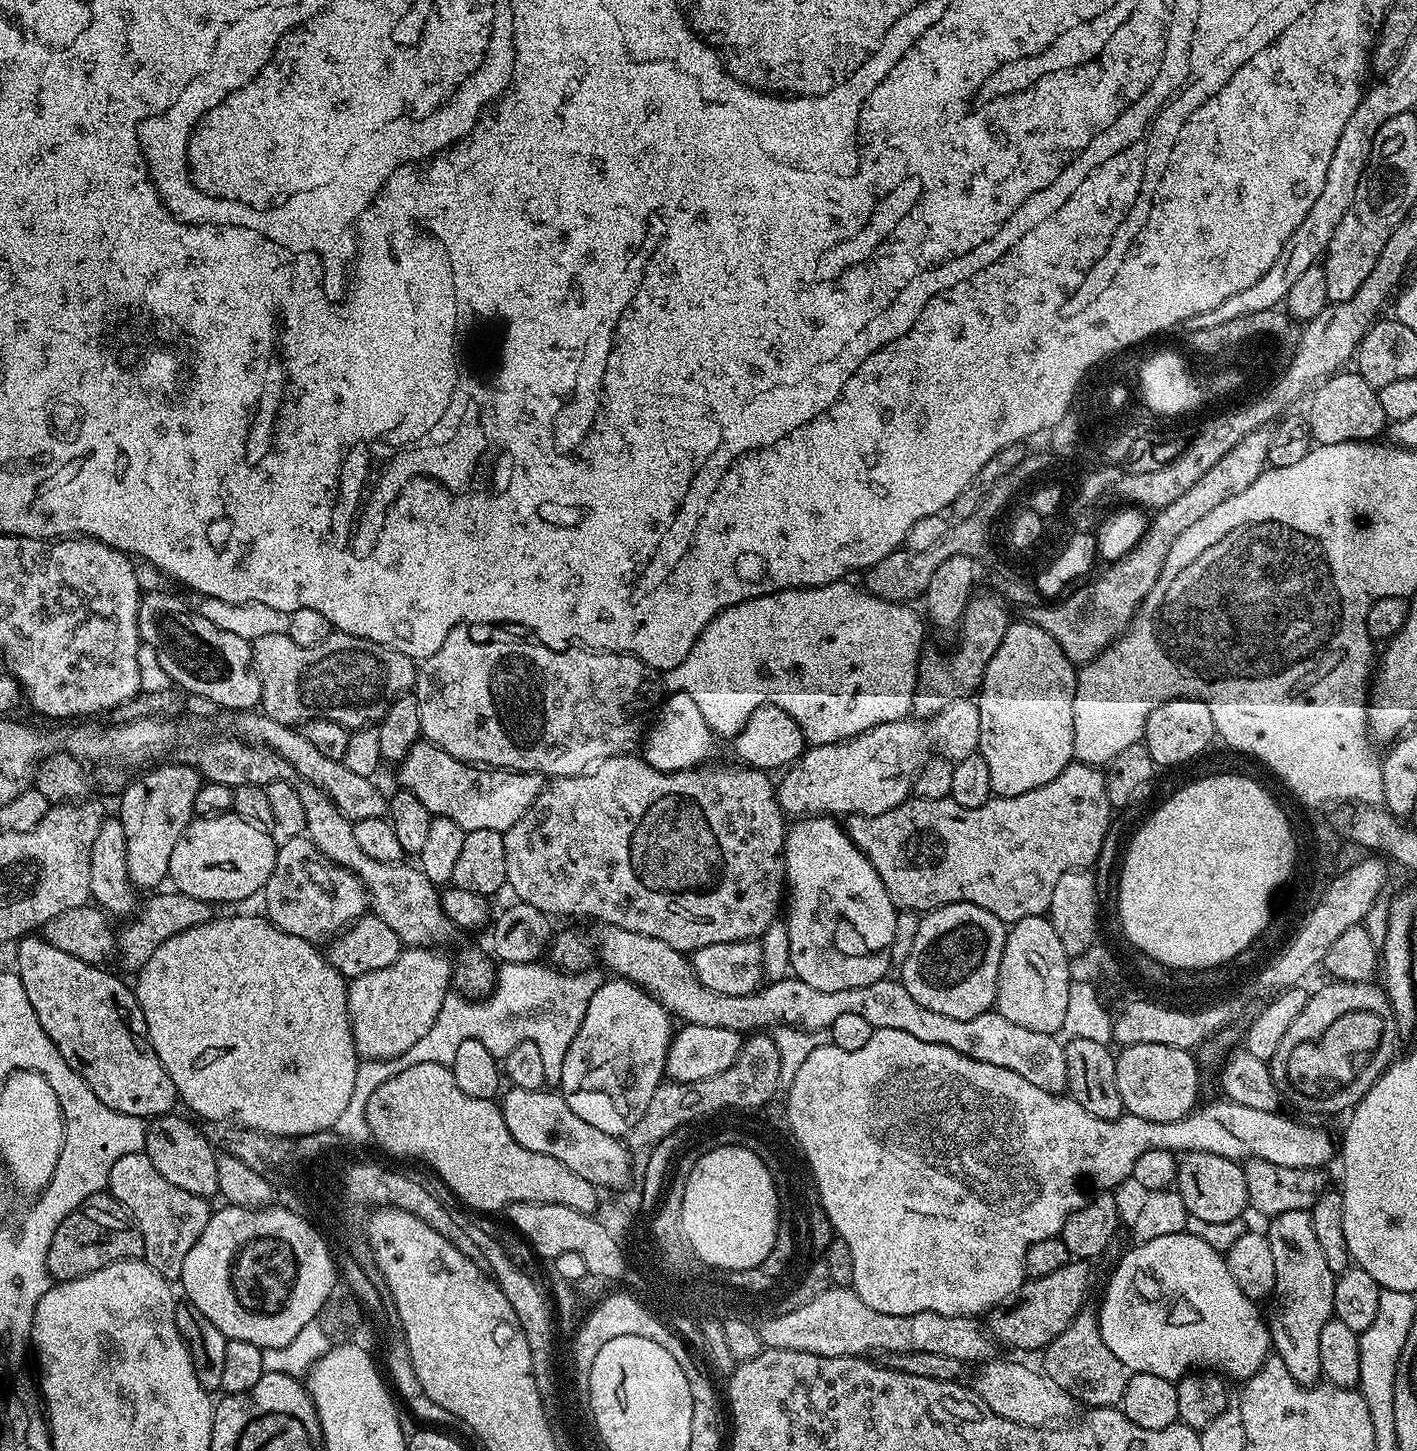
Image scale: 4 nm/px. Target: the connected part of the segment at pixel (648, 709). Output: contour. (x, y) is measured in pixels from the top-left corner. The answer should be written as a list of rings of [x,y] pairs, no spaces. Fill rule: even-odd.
[[[464,626],[450,630],[450,634],[444,639],[438,651],[419,665],[414,695],[418,702],[420,731],[427,743],[437,744],[443,752],[464,760],[467,764],[487,766],[492,770],[507,768],[513,772],[539,772],[545,778],[581,775],[593,766],[601,764],[602,761],[609,760],[611,756],[631,753],[635,749],[632,747],[635,744],[637,747],[641,743],[646,732],[646,725],[661,699],[662,680],[657,669],[651,668],[637,656],[630,656],[627,652],[602,652],[583,646],[568,646],[563,650],[549,648],[547,644],[539,643],[532,638],[527,638],[528,640],[475,640],[467,631],[471,632]]]

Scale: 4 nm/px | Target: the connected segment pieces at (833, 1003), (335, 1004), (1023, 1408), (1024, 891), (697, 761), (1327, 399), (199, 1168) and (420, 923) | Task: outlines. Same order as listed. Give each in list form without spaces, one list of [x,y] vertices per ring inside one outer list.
[[[600,924],[594,935],[594,948],[598,960],[609,968],[613,977],[628,980],[643,988],[657,1000],[677,1021],[694,1026],[718,1026],[721,1030],[734,1030],[741,1034],[756,1034],[768,1030],[771,1024],[791,1026],[796,1030],[828,1030],[834,1018],[842,1014],[862,1014],[873,1029],[890,1028],[906,1030],[922,1042],[934,1042],[938,1046],[950,1046],[970,1058],[980,1062],[990,1062],[992,1066],[1006,1066],[1014,1074],[1022,1074],[1026,1082],[1042,1086],[1047,1092],[1063,1093],[1068,1086],[1066,1054],[1064,1044],[1056,1041],[1053,1034],[1042,1034],[1038,1030],[1026,1030],[1002,1018],[998,1011],[983,1012],[978,1018],[963,1020],[949,1018],[947,1014],[937,1014],[926,1010],[896,978],[885,978],[870,982],[870,986],[854,986],[854,990],[814,990],[806,982],[795,978],[785,978],[765,983],[763,987],[745,996],[718,994],[710,986],[698,982],[691,959],[674,946],[662,942],[662,938],[650,938],[646,934],[634,934],[634,930],[622,930],[613,924]]]
[[[263,915],[219,916],[202,926],[194,926],[190,930],[182,930],[182,934],[166,938],[166,942],[162,942],[162,946],[158,946],[158,950],[154,950],[154,954],[150,954],[148,961],[138,969],[137,976],[140,977],[134,983],[136,1000],[146,1018],[148,1041],[154,1046],[166,1074],[170,1074],[177,1097],[205,1122],[231,1121],[268,1135],[295,1137],[335,1129],[342,1110],[346,1110],[350,1103],[354,1078],[361,1062],[354,1042],[352,1024],[348,1020],[349,981],[338,970],[334,970],[325,953],[315,943],[284,933]]]
[[[993,1358],[981,1363],[976,1372],[974,1391],[983,1398],[986,1406],[994,1410],[1002,1418],[1010,1418],[1010,1422],[1025,1424],[1031,1428],[1042,1428],[1055,1425],[1063,1416],[1068,1416],[1074,1407],[1072,1396],[1052,1383],[1043,1371],[1027,1368],[1016,1360],[1000,1360]]]
[[[1073,762],[1064,767],[1062,774],[1058,774],[1058,778],[1054,778],[1050,782],[1046,782],[1046,786],[1038,786],[1026,794],[996,796],[977,808],[958,806],[958,802],[954,802],[951,798],[931,800],[930,798],[913,795],[898,806],[886,810],[880,816],[847,817],[846,831],[848,837],[864,851],[866,858],[878,870],[878,874],[886,886],[886,894],[890,894],[896,909],[923,914],[933,908],[940,908],[944,904],[973,904],[990,910],[990,914],[994,914],[999,920],[1003,920],[1005,925],[1011,926],[1017,924],[1022,918],[1042,916],[1047,913],[1050,898],[1054,898],[1054,886],[1058,882],[1058,878],[1062,878],[1062,874],[1077,870],[1088,870],[1093,867],[1091,864],[1099,858],[1100,851],[1104,848],[1104,835],[1107,834],[1108,827],[1112,824],[1112,815],[1114,815],[1114,809],[1110,798],[1106,794],[1104,772],[1094,764]]]
[[[668,692],[643,737],[642,758],[654,766],[654,770],[681,772],[703,765],[711,757],[708,755],[712,752],[712,740],[714,741],[714,734],[710,726],[706,726],[706,718],[702,718],[694,698],[685,692]]]
[[[1340,370],[1327,377],[1315,385],[1311,396],[1306,423],[1316,444],[1341,444],[1355,440],[1372,442],[1386,428],[1379,391],[1372,388],[1370,382],[1363,380],[1355,370]]]
[[[169,1114],[153,1119],[144,1133],[144,1152],[154,1162],[154,1170],[166,1178],[166,1182],[174,1182],[182,1190],[190,1190],[190,1194],[198,1194],[205,1198],[215,1197],[220,1191],[218,1186],[218,1152],[212,1141],[202,1131],[199,1132],[188,1120],[177,1114]]]
[[[297,779],[295,786],[298,798],[302,798],[302,807],[306,809],[307,838],[312,840],[326,858],[360,877],[368,892],[371,915],[382,918],[382,922],[386,922],[386,926],[398,934],[401,945],[409,948],[444,946],[440,944],[446,943],[454,935],[454,929],[440,905],[437,885],[432,884],[419,867],[412,865],[411,868],[408,862],[387,864],[367,856],[354,839],[353,821],[344,816],[342,810],[338,810],[338,806],[324,791],[308,780]]]

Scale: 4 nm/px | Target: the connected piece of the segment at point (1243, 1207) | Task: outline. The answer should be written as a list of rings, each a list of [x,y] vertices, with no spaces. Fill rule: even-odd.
[[[1187,1153],[1176,1165],[1174,1188],[1179,1192],[1182,1202],[1186,1202],[1189,1217],[1193,1221],[1201,1220],[1204,1224],[1228,1224],[1250,1208],[1243,1167],[1237,1161],[1218,1154]]]

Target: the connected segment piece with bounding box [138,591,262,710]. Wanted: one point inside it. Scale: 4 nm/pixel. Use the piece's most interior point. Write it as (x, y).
(209, 662)

